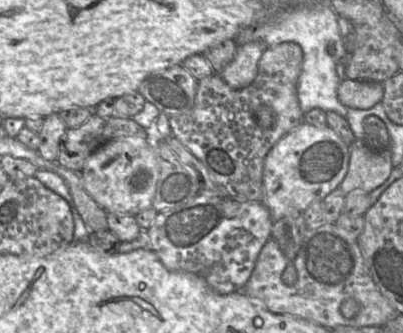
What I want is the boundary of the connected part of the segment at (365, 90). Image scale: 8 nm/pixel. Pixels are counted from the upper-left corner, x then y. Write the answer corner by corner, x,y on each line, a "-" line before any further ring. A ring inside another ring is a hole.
345,78
337,88
340,103
353,109
370,109
382,101
383,95
384,88
380,82

